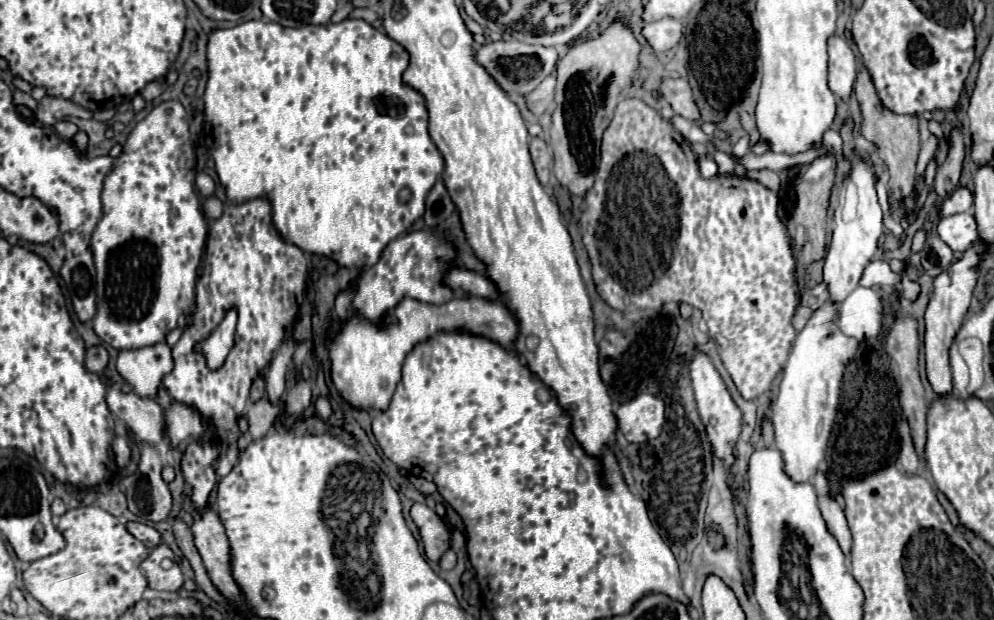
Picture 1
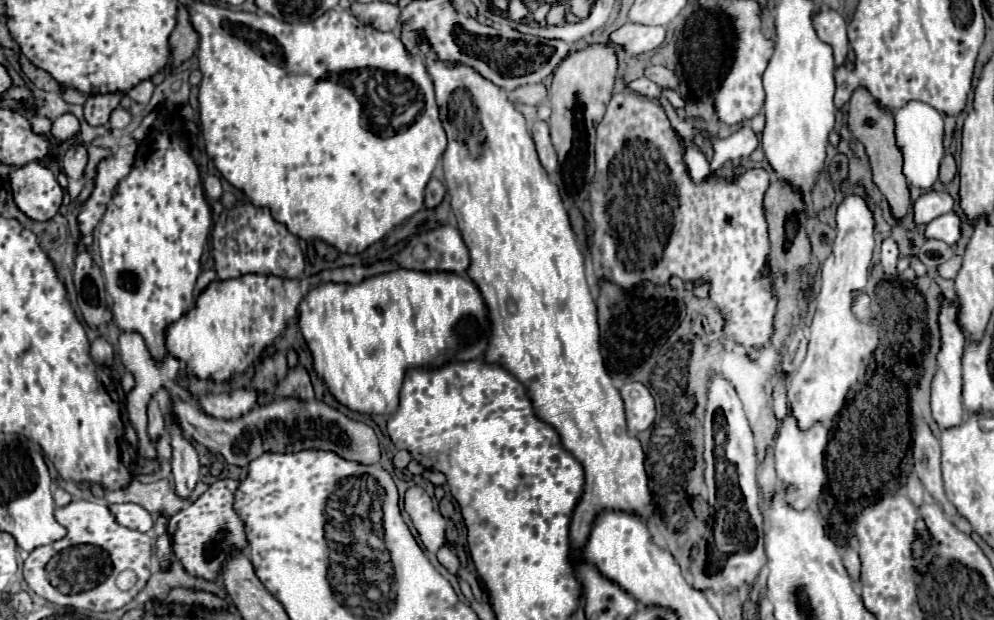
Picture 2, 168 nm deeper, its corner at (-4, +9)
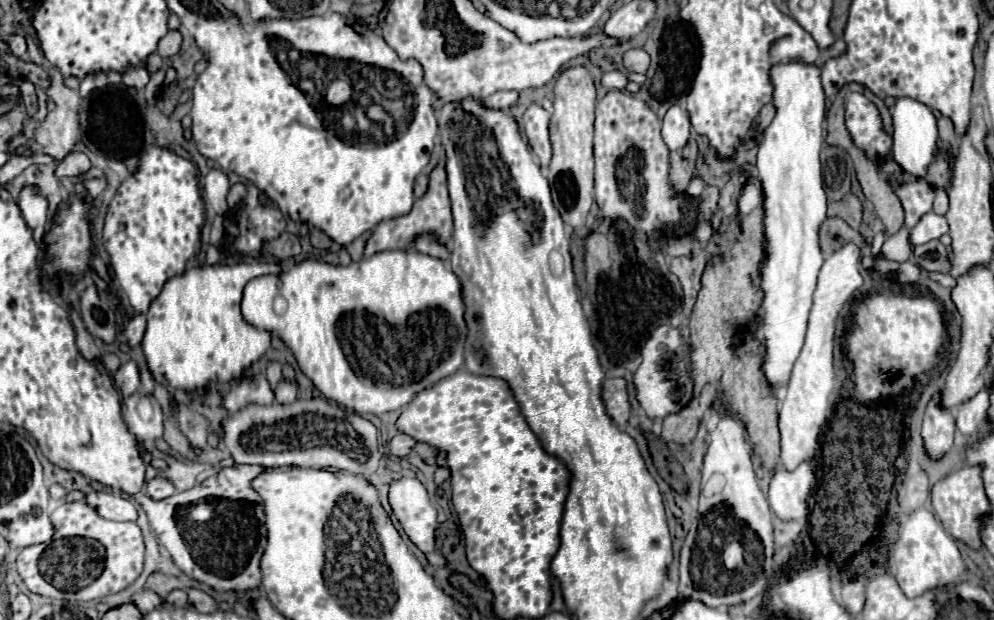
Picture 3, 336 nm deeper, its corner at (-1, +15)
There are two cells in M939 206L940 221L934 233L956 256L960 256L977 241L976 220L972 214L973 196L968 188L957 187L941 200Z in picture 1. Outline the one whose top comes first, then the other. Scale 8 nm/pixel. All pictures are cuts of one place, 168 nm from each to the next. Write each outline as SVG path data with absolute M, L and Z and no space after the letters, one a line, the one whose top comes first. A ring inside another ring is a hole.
M957 187L954 192L948 194L941 200L938 207L938 217L940 220L951 215L972 211L973 196L968 188Z
M972 211L951 215L939 221L934 233L960 256L977 241L976 220Z

